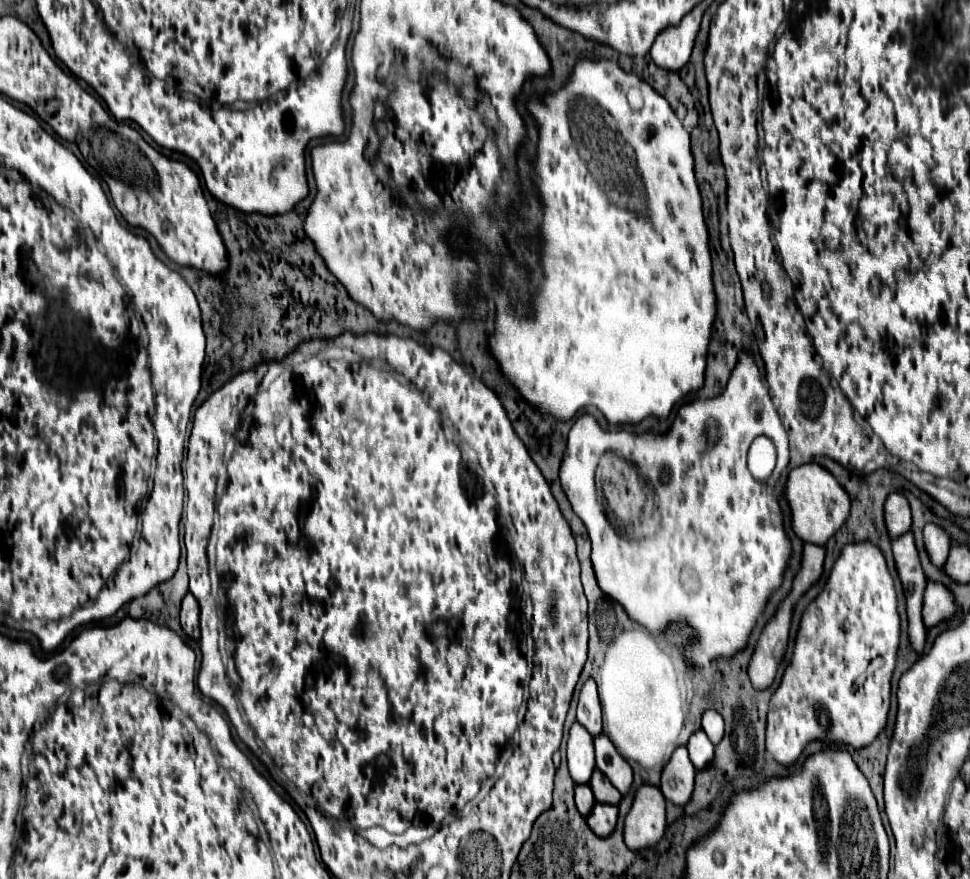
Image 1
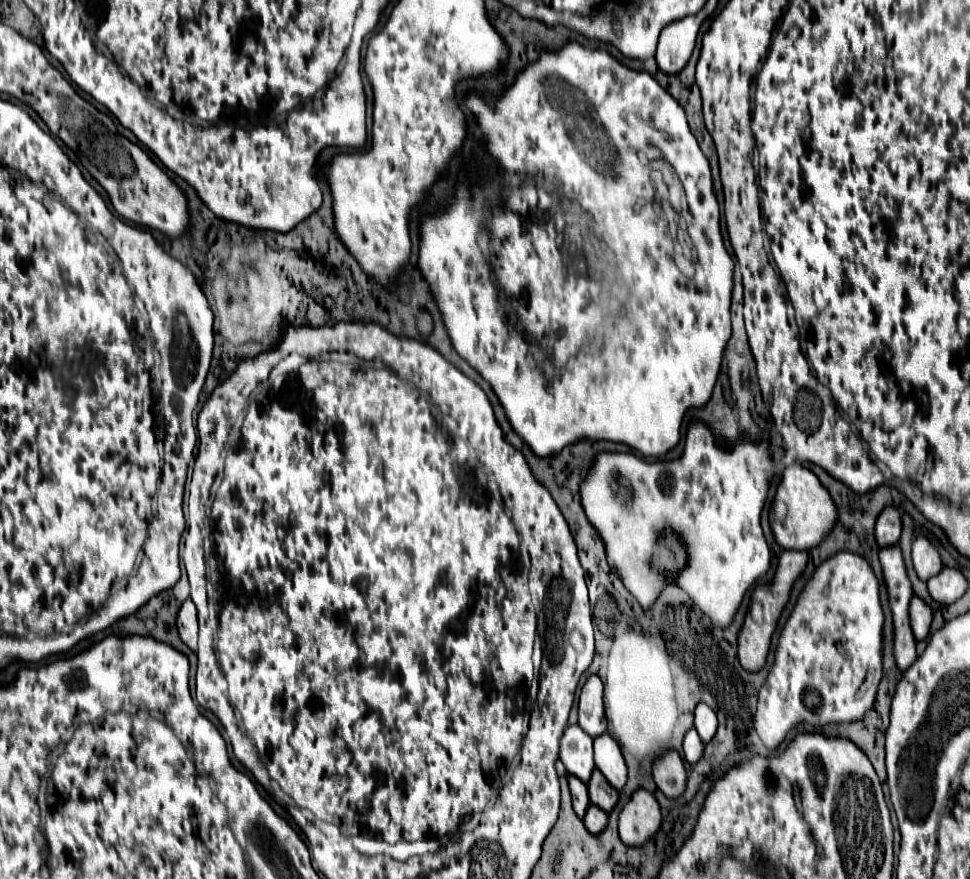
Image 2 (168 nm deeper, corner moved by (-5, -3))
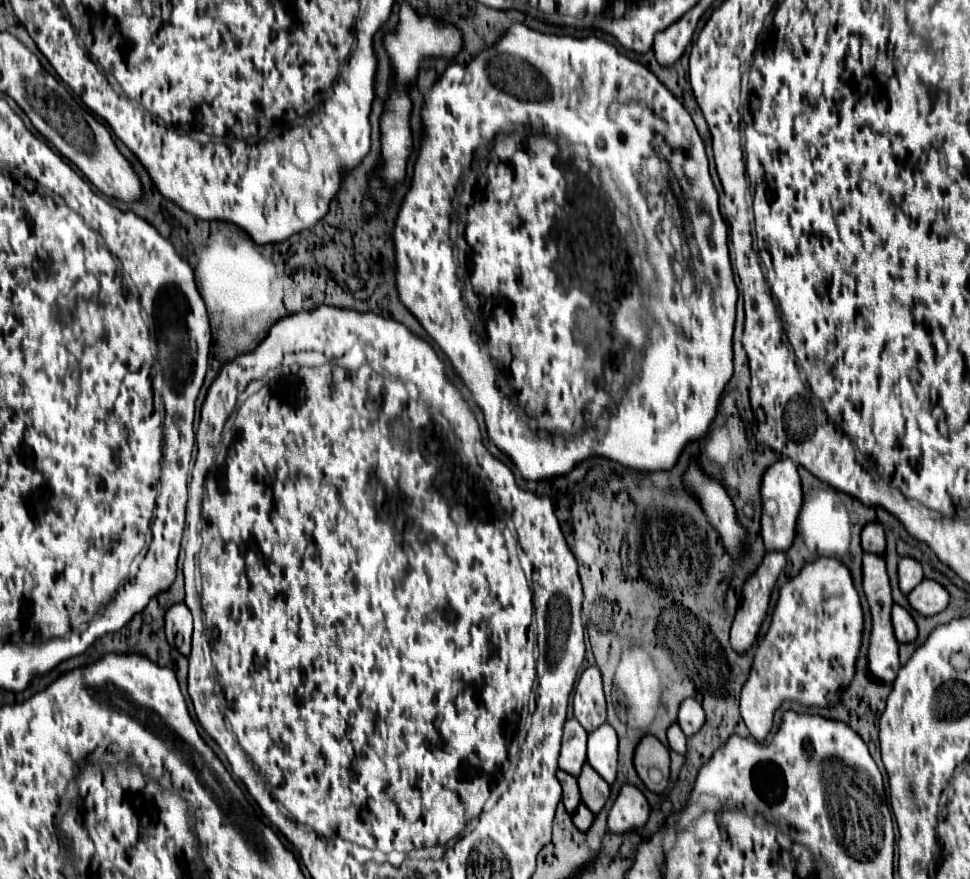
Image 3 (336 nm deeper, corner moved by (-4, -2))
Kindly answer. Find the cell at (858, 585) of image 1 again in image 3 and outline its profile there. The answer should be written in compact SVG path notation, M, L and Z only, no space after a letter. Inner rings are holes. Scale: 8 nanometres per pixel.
M815 559L789 579L771 615L771 625L757 645L751 671L741 687L741 717L759 741L773 725L773 713L783 701L829 707L841 697L841 685L851 683L861 647L863 609L851 575L837 559Z

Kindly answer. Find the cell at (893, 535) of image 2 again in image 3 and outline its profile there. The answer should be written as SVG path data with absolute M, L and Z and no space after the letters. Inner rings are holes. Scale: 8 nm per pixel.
M869 523L861 531L861 547L865 553L883 555L885 551L885 533L879 523Z

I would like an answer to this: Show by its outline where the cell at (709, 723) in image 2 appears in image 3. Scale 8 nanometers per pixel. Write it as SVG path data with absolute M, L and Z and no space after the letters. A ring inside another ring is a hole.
M685 699L679 707L677 723L685 735L693 735L703 727L703 707L695 699Z

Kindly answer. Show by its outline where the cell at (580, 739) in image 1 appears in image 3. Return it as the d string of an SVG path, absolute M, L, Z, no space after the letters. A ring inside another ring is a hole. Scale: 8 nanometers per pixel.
M567 719L563 725L563 745L559 757L559 769L577 777L579 767L587 761L587 731L577 719Z

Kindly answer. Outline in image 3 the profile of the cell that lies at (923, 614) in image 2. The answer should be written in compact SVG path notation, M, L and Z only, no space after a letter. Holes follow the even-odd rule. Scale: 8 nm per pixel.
M893 605L891 623L893 623L893 635L895 635L895 639L899 643L909 643L909 641L913 641L917 637L917 625L903 607Z

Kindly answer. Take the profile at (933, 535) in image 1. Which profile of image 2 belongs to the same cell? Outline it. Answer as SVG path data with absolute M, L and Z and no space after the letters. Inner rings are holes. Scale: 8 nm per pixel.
M918 536L912 544L912 560L914 568L920 576L920 580L928 580L936 576L944 566L942 566L942 556L936 550L936 546L930 542L928 536Z

